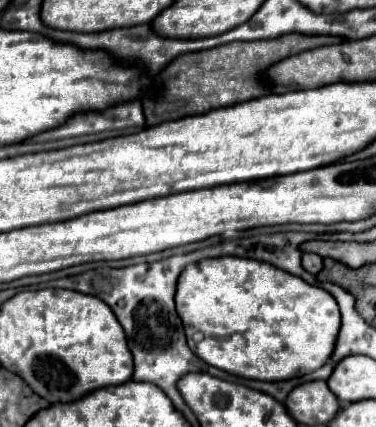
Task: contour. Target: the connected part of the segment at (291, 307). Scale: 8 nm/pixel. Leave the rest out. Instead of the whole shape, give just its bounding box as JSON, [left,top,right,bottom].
[174,256,340,382]

